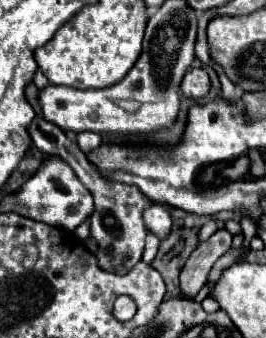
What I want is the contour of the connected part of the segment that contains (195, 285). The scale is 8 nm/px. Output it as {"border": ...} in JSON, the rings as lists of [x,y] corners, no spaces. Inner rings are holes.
{"border":[[[225,228],[217,230],[207,242],[201,242],[193,254],[187,258],[181,274],[179,288],[185,300],[193,300],[195,294],[207,284],[207,274],[213,268],[215,260],[231,248],[233,236]]]}

